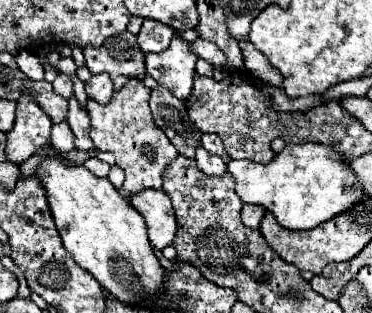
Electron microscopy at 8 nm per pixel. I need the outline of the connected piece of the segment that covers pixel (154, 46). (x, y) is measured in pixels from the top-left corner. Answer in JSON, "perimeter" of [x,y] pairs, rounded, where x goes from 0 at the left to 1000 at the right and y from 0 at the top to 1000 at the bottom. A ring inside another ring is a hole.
{"perimeter":[[[387,64],[382,96],[371,109],[371,141],[387,173],[435,166],[441,153],[452,153],[462,115],[468,115],[468,96],[452,89],[446,77],[430,77],[419,64]]]}

